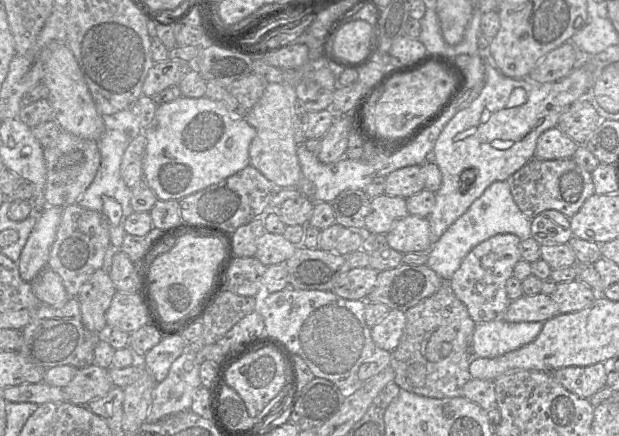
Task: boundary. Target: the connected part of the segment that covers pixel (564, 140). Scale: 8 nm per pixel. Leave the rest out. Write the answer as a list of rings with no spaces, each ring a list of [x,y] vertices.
[[[558,127],[548,129],[537,140],[533,159],[556,160],[572,158],[578,144]]]

